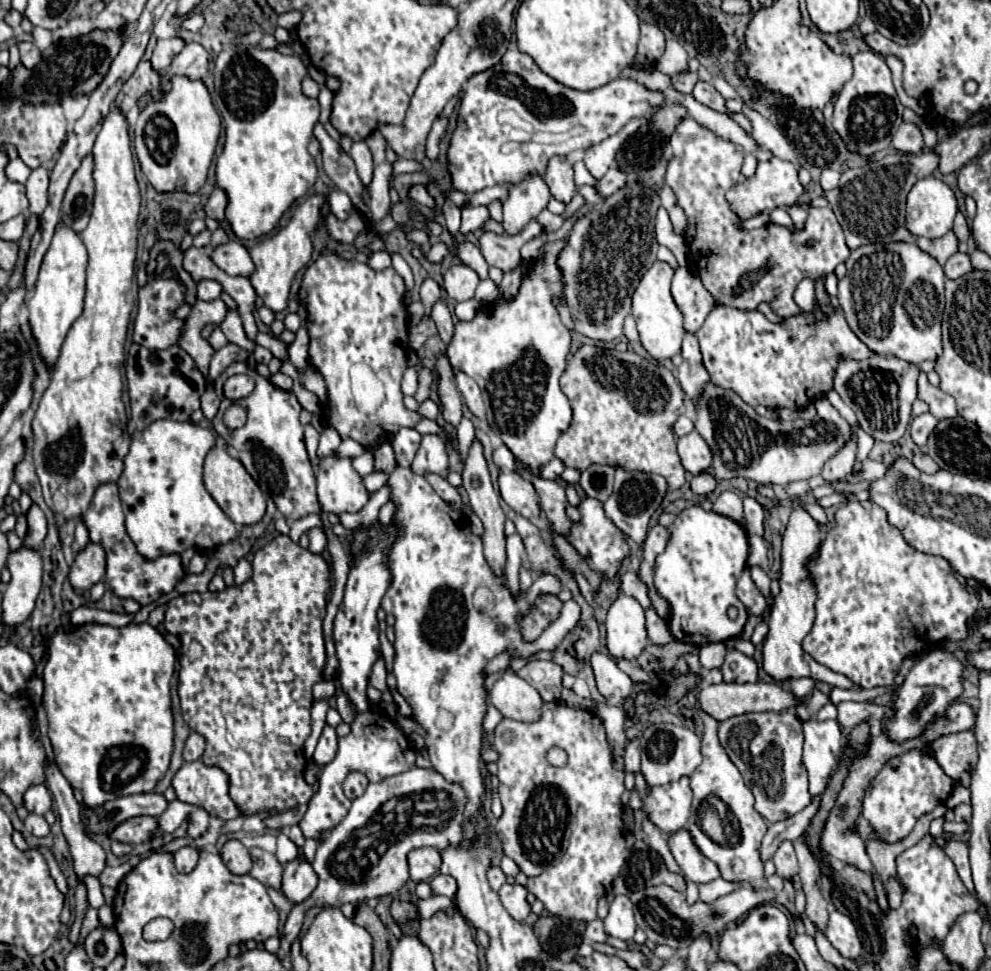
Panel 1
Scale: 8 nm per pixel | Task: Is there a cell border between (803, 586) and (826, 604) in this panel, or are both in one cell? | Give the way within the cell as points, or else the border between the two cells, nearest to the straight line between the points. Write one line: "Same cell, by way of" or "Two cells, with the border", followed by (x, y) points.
Two cells, with the border (819, 550), (818, 556), (808, 566), (810, 576), (814, 579), (814, 584), (816, 585), (817, 600), (815, 601), (814, 625), (805, 638)

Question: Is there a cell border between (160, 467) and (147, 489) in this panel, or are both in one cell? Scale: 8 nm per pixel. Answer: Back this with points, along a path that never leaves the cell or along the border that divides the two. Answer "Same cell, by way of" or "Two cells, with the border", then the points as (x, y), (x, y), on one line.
Same cell, by way of (154, 483)

